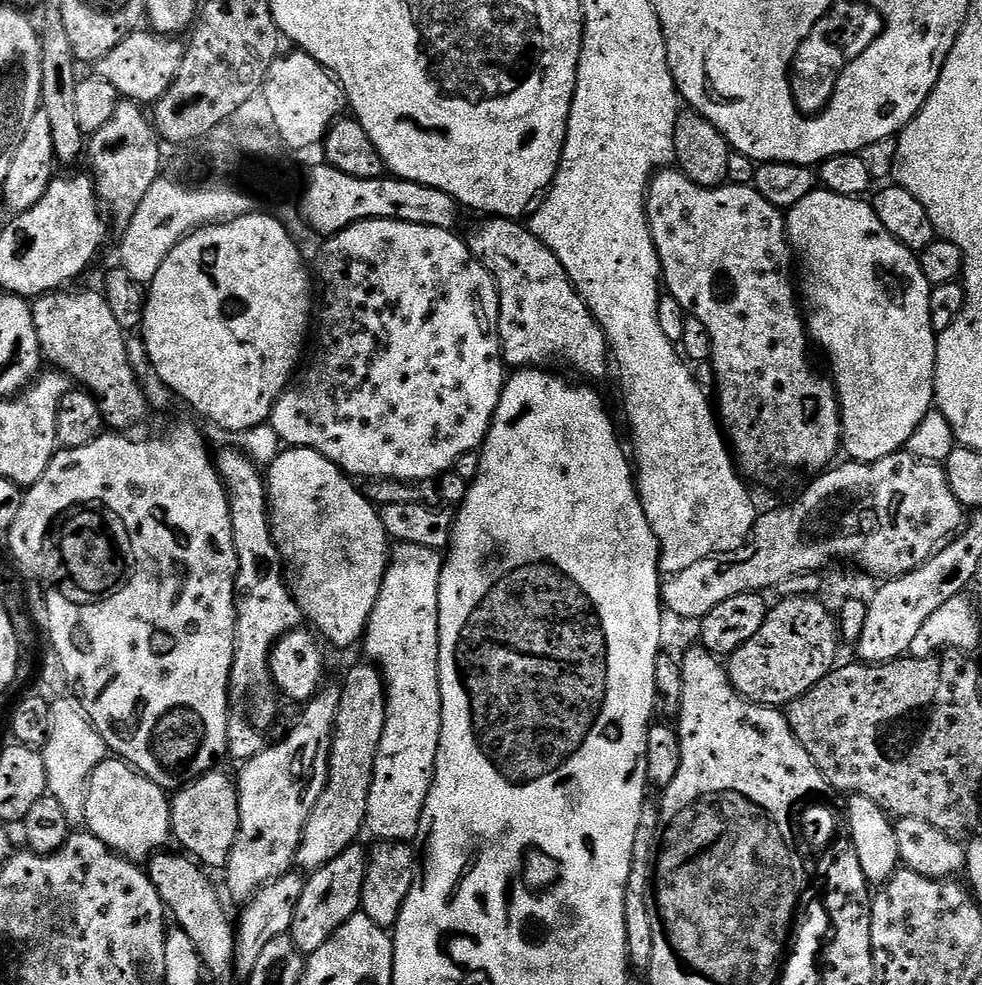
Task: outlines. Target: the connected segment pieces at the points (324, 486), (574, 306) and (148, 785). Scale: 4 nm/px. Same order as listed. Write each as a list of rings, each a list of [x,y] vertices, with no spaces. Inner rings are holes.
[[[289,447],[287,450],[281,451],[280,456],[267,469],[266,483],[268,486],[272,539],[276,541],[287,571],[290,573],[290,587],[293,596],[295,596],[298,602],[301,613],[307,618],[307,621],[309,618],[312,622],[313,626],[311,625],[311,627],[315,629],[324,640],[325,638],[328,639],[334,647],[348,648],[351,644],[359,645],[364,639],[365,630],[368,628],[368,619],[374,610],[374,602],[378,602],[378,594],[382,590],[384,575],[390,563],[390,541],[380,521],[380,513],[377,505],[373,504],[361,489],[359,492],[359,490],[352,485],[355,483],[349,479],[339,466],[327,460],[322,454],[318,454],[309,448]]]
[[[484,218],[480,224],[480,229],[473,234],[470,239],[470,247],[476,259],[484,264],[484,268],[489,274],[496,279],[496,290],[500,294],[500,346],[504,354],[504,363],[509,369],[519,370],[522,368],[535,368],[537,366],[556,366],[552,364],[565,364],[568,368],[573,368],[580,376],[585,376],[585,381],[596,382],[608,372],[610,368],[610,349],[608,339],[604,336],[604,331],[600,328],[600,323],[592,316],[592,312],[586,306],[586,302],[576,292],[576,287],[570,282],[562,262],[552,253],[551,247],[545,244],[541,237],[537,236],[531,227],[523,228],[523,223],[517,222],[512,218]]]
[[[105,758],[93,771],[84,819],[87,831],[133,862],[144,862],[155,856],[172,836],[169,793],[143,776],[133,764],[119,758]]]

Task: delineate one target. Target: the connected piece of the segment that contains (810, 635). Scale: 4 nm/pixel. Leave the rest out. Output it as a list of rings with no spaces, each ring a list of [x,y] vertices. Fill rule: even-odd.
[[[792,596],[781,604],[773,603],[762,626],[758,626],[758,634],[754,634],[750,642],[732,653],[726,664],[728,677],[745,700],[751,700],[754,704],[766,704],[770,708],[787,706],[794,702],[794,698],[806,694],[806,690],[822,682],[822,678],[826,678],[826,674],[837,667],[836,651],[839,650],[840,644],[842,645],[842,637],[837,617],[827,609],[823,599]]]

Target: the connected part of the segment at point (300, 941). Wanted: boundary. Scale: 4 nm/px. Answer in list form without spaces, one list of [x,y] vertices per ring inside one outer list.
[[[360,842],[351,844],[346,850],[342,850],[338,858],[315,869],[305,879],[291,931],[301,952],[311,954],[318,950],[318,946],[326,943],[354,913],[361,911],[362,882],[366,882],[370,855],[369,849],[364,849],[362,845]]]

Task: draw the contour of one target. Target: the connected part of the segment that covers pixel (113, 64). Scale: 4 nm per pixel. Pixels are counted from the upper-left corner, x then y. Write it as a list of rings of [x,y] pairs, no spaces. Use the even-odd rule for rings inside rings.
[[[137,30],[118,42],[106,58],[96,61],[94,68],[103,80],[113,83],[123,99],[134,100],[141,106],[152,106],[170,90],[184,61],[185,51],[183,39],[151,30]]]

